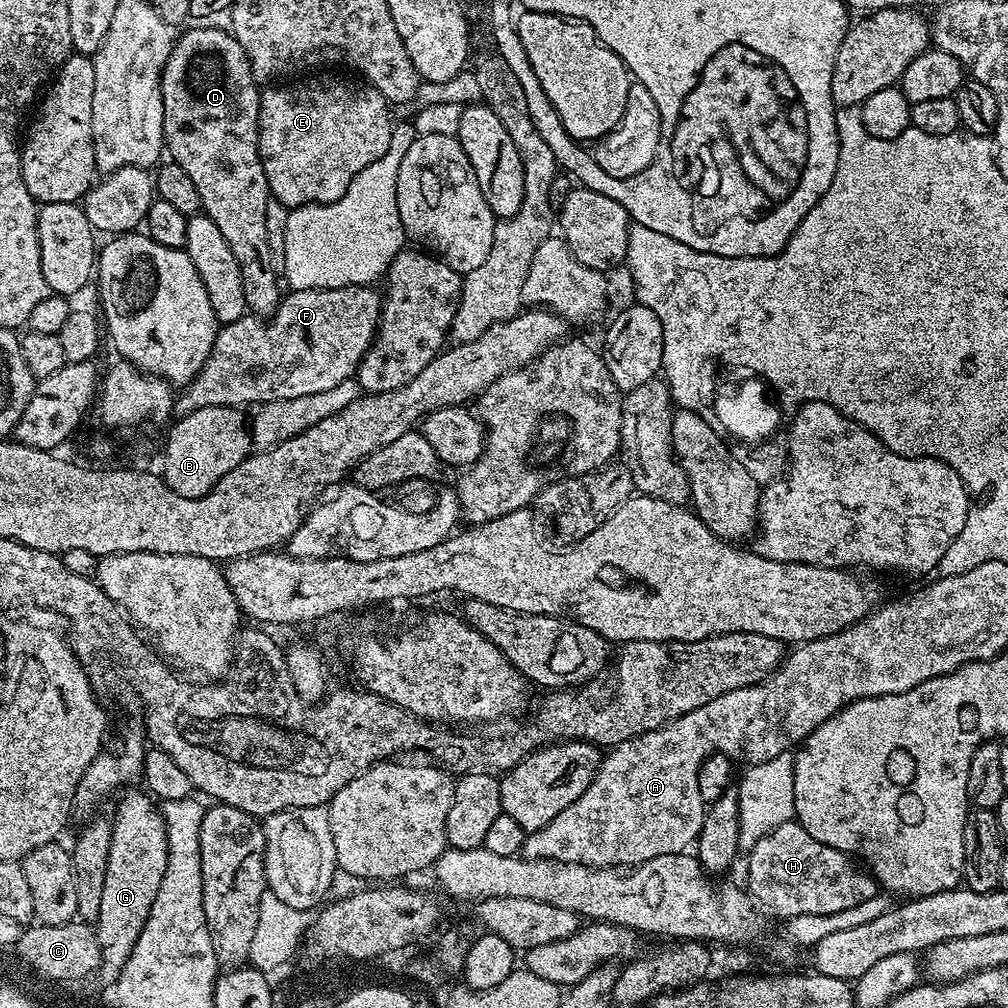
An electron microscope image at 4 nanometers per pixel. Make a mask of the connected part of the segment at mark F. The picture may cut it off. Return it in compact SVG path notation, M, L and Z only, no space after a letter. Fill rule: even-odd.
M355 284L349 288L289 291L267 319L246 314L238 318L238 322L223 325L214 338L210 358L202 366L200 373L190 383L183 385L181 392L184 393L175 397L175 415L189 416L194 410L202 410L206 406L259 406L290 398L302 398L306 394L322 394L322 390L330 390L341 382L353 379L362 358L376 339L376 327L380 324L382 296L376 290L372 286Z

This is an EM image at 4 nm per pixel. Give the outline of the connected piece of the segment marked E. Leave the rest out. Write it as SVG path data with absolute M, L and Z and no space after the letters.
M312 84L308 89L276 87L280 86L265 87L260 94L260 161L264 167L271 199L282 202L290 210L301 208L303 204L329 204L342 198L342 194L346 194L350 182L354 182L356 175L362 170L366 170L366 166L370 166L370 162L378 162L378 158L382 158L382 154L386 154L386 150L390 150L390 138L394 131L392 116L388 113L390 105L387 98L376 88L371 86L359 88L356 84Z

